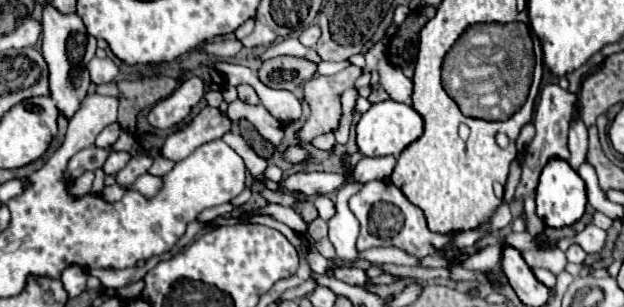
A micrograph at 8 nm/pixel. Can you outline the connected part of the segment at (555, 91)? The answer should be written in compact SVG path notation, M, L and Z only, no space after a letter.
M549 83L539 97L539 105L535 109L535 117L533 117L533 125L537 129L533 141L529 143L529 147L525 149L525 159L523 159L523 177L521 183L517 187L515 199L521 199L529 193L535 191L537 181L539 181L539 173L541 169L547 165L549 159L569 159L569 151L567 151L567 131L569 131L569 123L573 119L573 103L575 103L575 95L567 93L565 89L561 89L557 83Z

